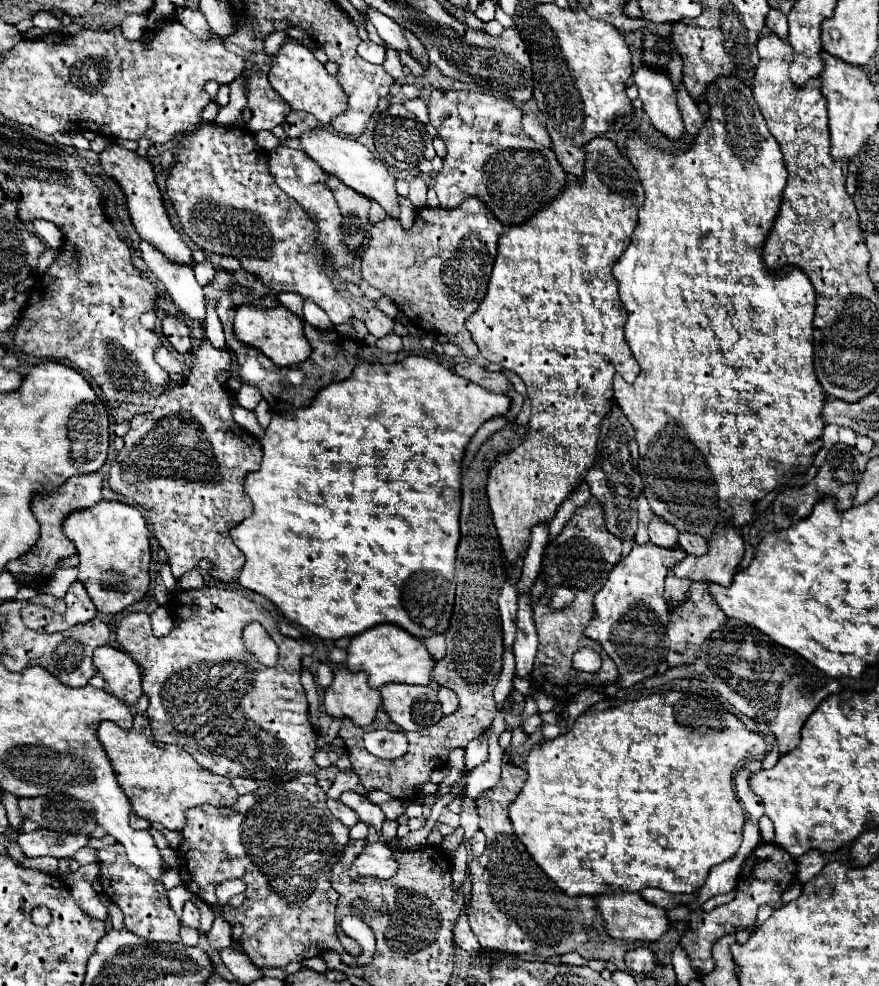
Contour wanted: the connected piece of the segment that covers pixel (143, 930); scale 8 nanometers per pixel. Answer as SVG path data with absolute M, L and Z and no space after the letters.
M122 843L106 845L98 851L98 865L100 865L100 885L104 893L122 909L124 913L124 925L134 935L154 941L154 943L176 943L180 941L180 919L170 907L168 891L164 889L164 883L156 883L156 879L148 879L146 871L140 871L138 867L132 867L126 859L126 851Z

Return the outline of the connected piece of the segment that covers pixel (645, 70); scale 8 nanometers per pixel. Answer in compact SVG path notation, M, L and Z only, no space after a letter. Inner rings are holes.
M642 63L634 75L632 75L634 85L638 87L638 97L642 101L644 111L648 113L652 125L662 131L670 139L680 139L684 133L682 117L676 107L676 97L674 97L674 85L662 69L650 67Z

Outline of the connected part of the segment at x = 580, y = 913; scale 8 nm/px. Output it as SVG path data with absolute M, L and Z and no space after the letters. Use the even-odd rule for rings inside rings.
M502 765L498 785L484 791L478 799L480 831L486 835L486 849L480 857L472 859L472 909L470 927L486 951L500 951L508 955L534 955L542 959L558 957L576 951L586 959L612 961L618 969L624 967L624 953L634 949L628 941L612 939L602 919L596 913L592 897L568 897L554 881L532 861L524 845L514 835L508 817L508 805L524 787L526 771L518 765Z

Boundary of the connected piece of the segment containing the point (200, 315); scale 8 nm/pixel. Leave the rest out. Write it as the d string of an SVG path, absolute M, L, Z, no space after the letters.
M140 241L140 251L146 267L166 285L166 291L172 297L172 303L178 307L178 311L190 321L204 323L206 319L204 293L198 281L194 279L192 267L168 263L164 255L146 241Z

